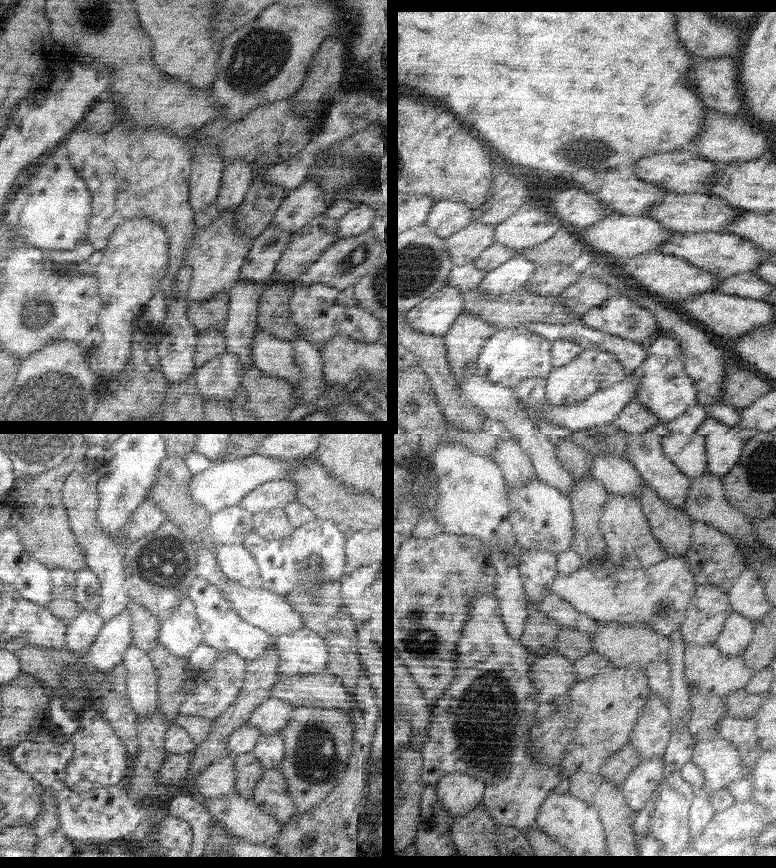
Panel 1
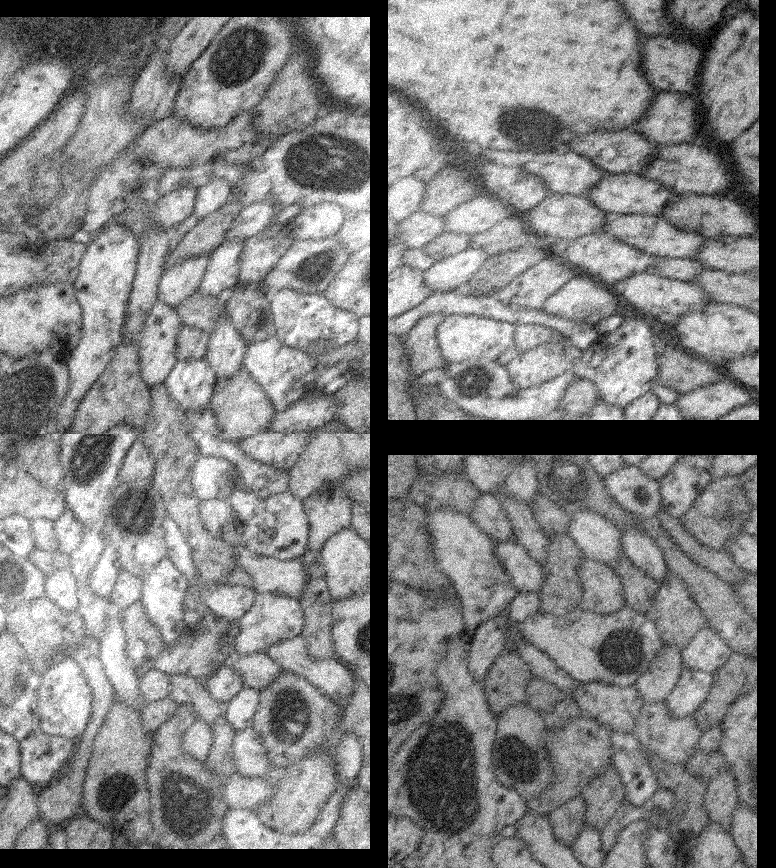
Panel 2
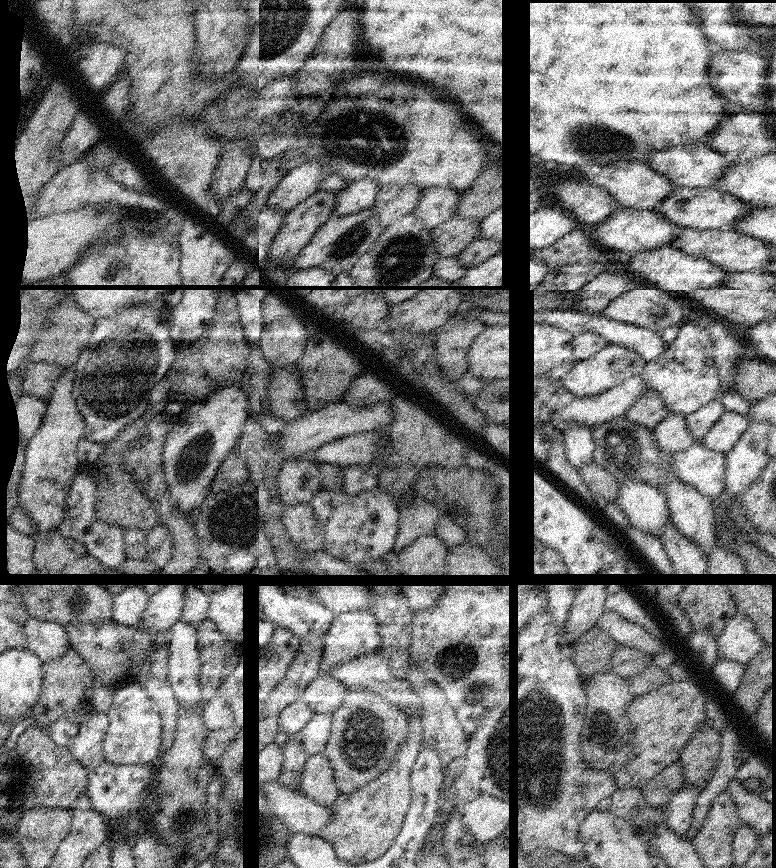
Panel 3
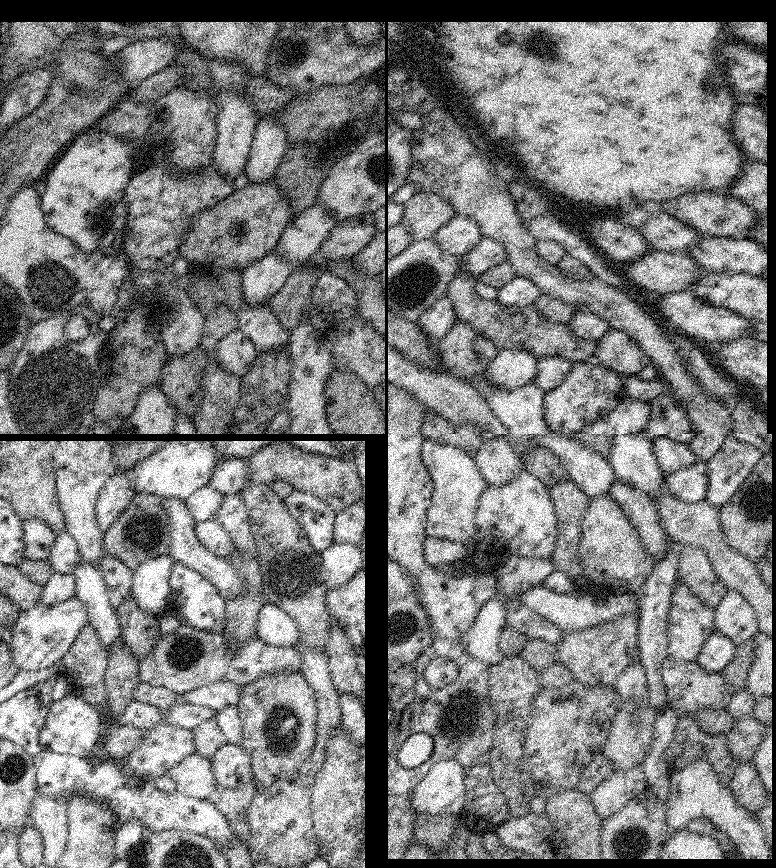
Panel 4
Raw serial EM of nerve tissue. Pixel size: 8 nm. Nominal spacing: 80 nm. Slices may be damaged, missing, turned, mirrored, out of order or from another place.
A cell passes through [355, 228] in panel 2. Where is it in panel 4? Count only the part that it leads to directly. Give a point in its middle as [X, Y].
[426, 213]

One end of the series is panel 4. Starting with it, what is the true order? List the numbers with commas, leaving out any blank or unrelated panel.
4, 1, 3, 2

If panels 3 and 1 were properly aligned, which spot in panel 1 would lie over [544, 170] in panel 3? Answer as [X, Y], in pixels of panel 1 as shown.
[516, 176]

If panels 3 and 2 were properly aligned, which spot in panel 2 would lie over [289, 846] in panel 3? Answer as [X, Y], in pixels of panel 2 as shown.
[215, 815]

